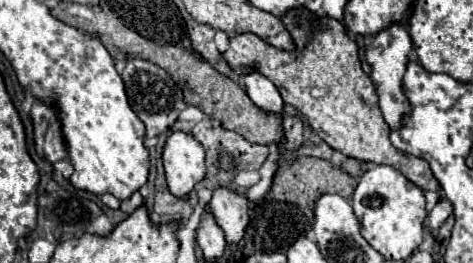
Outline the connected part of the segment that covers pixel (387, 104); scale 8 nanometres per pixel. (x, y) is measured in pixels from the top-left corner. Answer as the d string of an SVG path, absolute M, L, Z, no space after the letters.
M394 25L394 27L380 31L372 39L370 47L366 49L366 61L372 67L370 77L374 81L374 87L376 87L378 99L380 99L380 111L382 111L386 123L390 125L390 129L398 129L402 115L408 111L408 103L402 93L402 75L406 71L410 51L412 51L412 41L410 41L408 29L404 25Z

